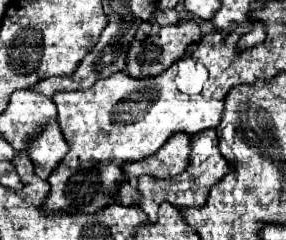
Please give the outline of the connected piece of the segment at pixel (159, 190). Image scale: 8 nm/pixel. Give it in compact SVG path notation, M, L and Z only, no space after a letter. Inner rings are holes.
M205 130L199 134L199 140L191 142L191 162L187 166L187 170L175 178L169 180L155 180L151 176L141 176L137 190L141 194L139 200L139 208L147 214L147 218L151 220L151 224L157 222L157 208L161 202L169 202L175 208L199 208L201 204L207 202L209 190L213 184L217 184L229 170L229 162L223 158L223 154L219 152L217 146L217 132Z

